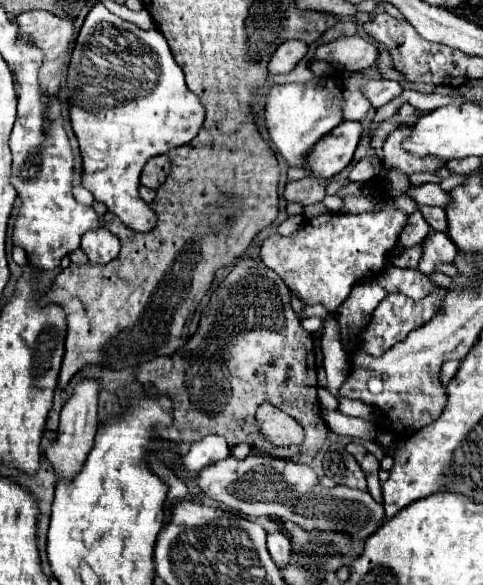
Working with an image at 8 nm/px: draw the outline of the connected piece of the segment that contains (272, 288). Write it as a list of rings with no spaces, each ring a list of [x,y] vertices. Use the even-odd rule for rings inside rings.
[[[252,258],[238,260],[236,266],[230,270],[230,274],[224,278],[224,282],[212,292],[210,302],[202,312],[202,322],[198,326],[198,332],[176,354],[144,362],[138,368],[136,378],[146,390],[146,394],[150,396],[166,394],[172,400],[174,420],[168,428],[158,426],[154,430],[154,436],[158,440],[170,440],[172,444],[178,444],[178,446],[190,446],[198,440],[198,436],[220,434],[226,438],[228,446],[246,442],[262,456],[290,460],[296,454],[306,454],[314,458],[320,452],[328,434],[328,428],[320,418],[320,406],[316,398],[318,380],[316,380],[312,334],[300,326],[300,318],[290,306],[290,290],[284,286],[284,280],[274,270],[266,268],[262,262]],[[262,402],[278,404],[282,412],[298,420],[298,424],[306,432],[306,438],[300,446],[274,448],[262,438],[262,434],[258,434],[254,414]]]

